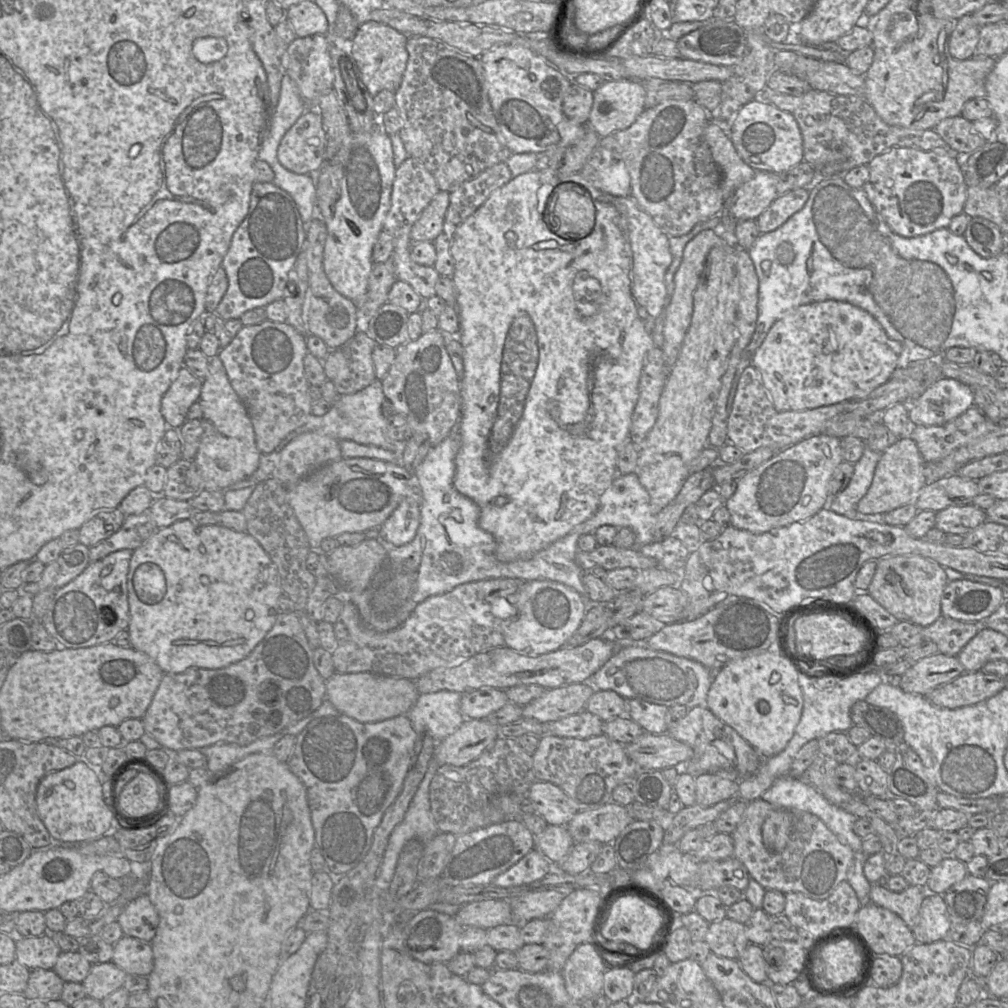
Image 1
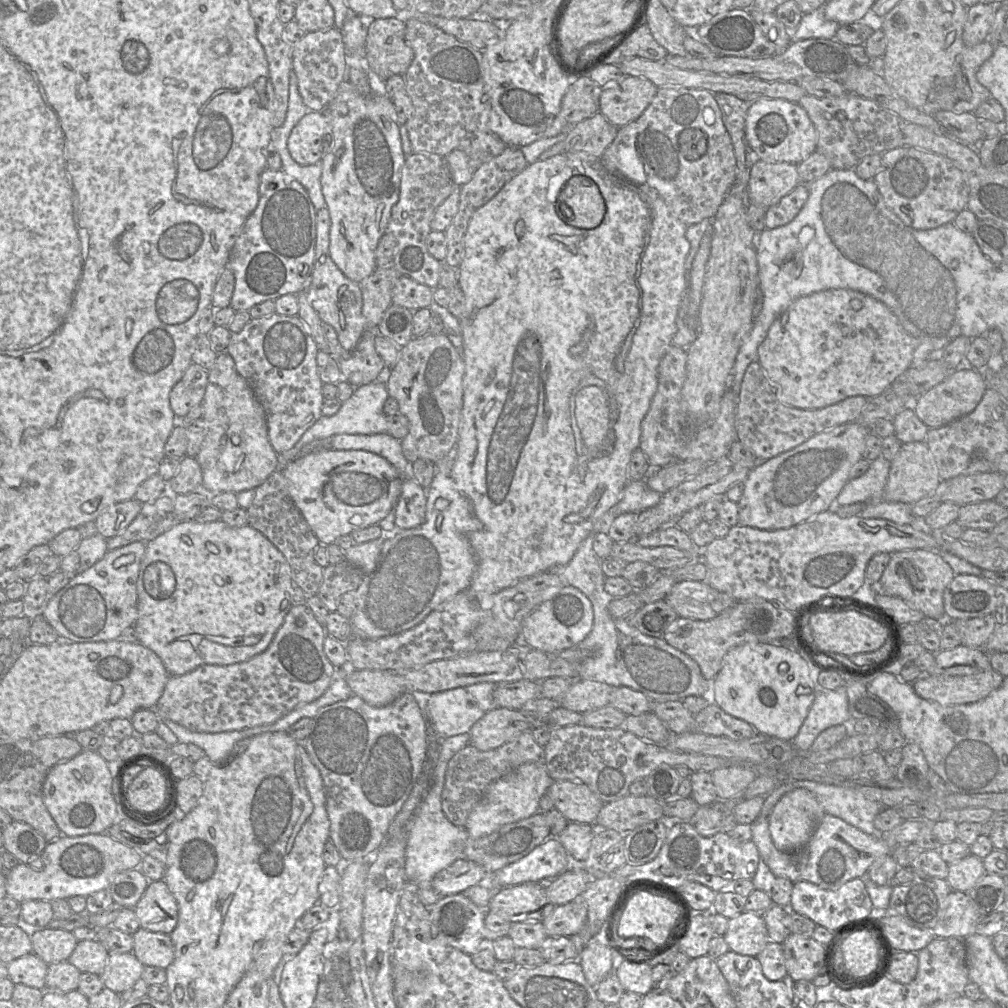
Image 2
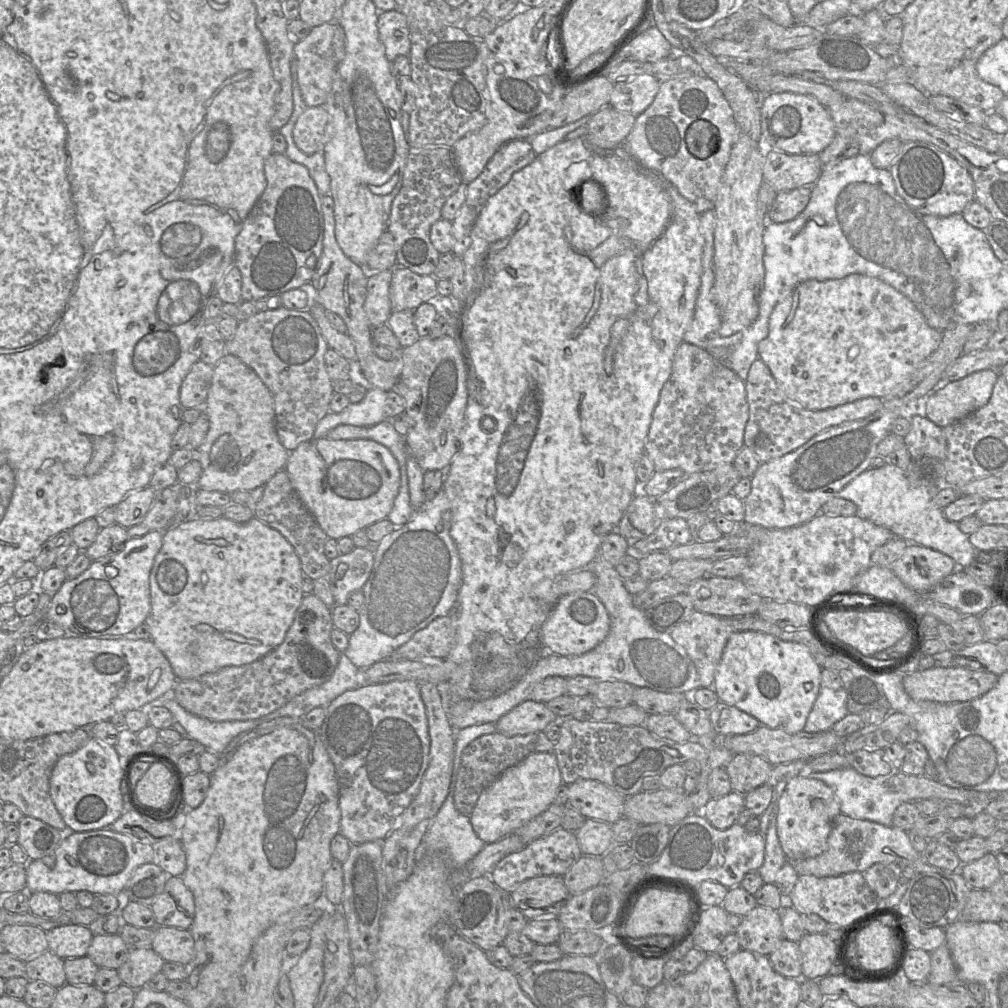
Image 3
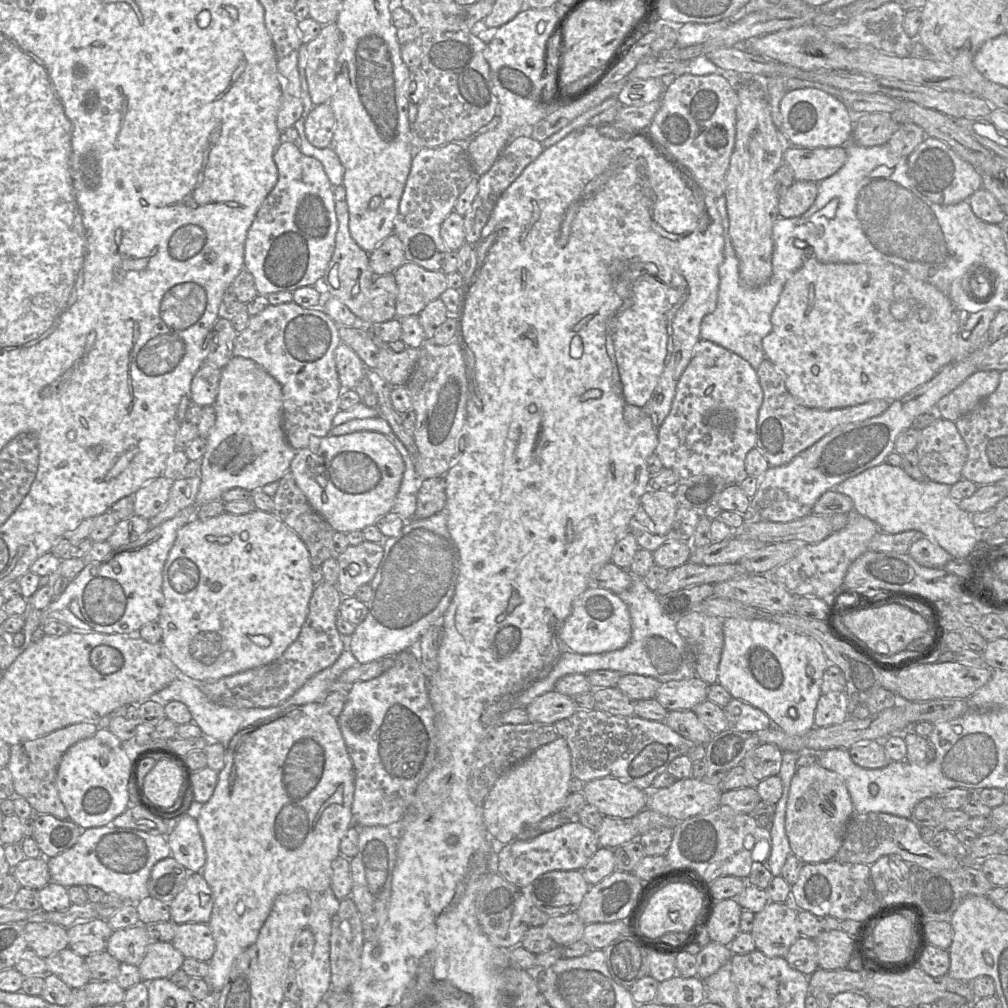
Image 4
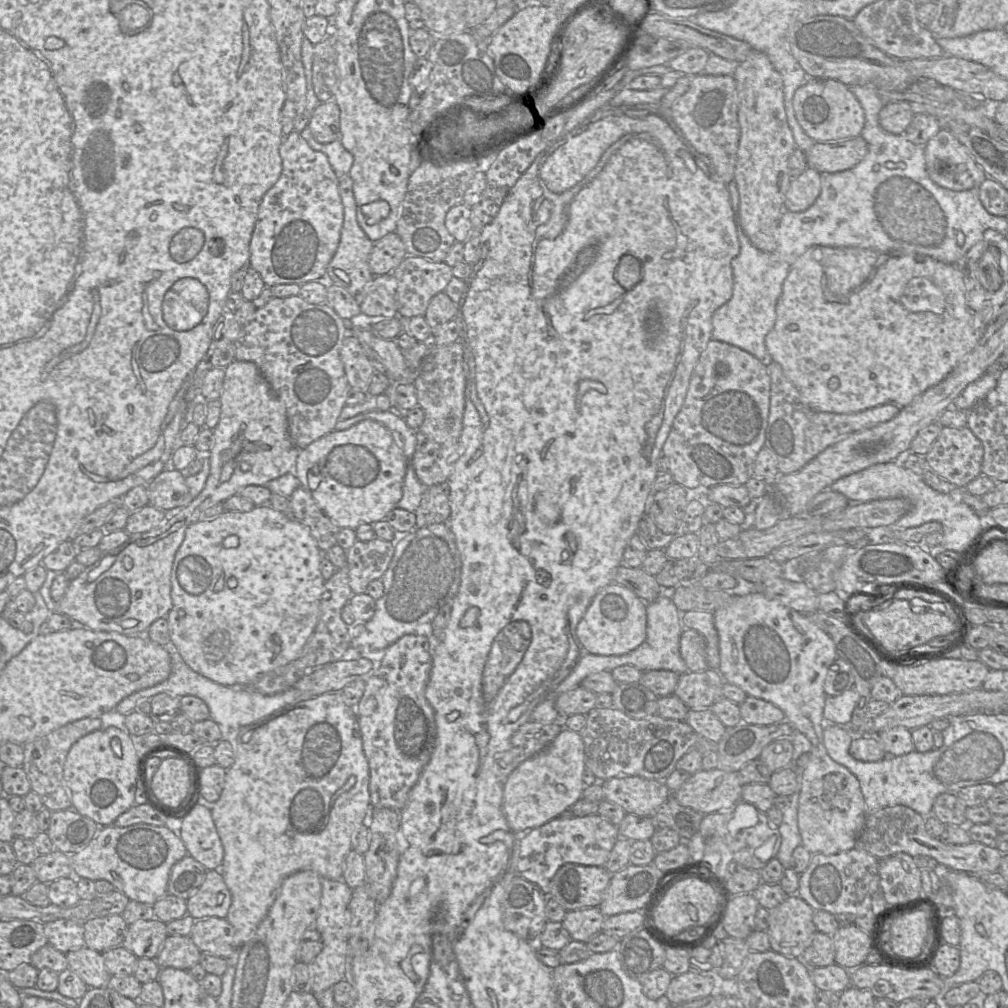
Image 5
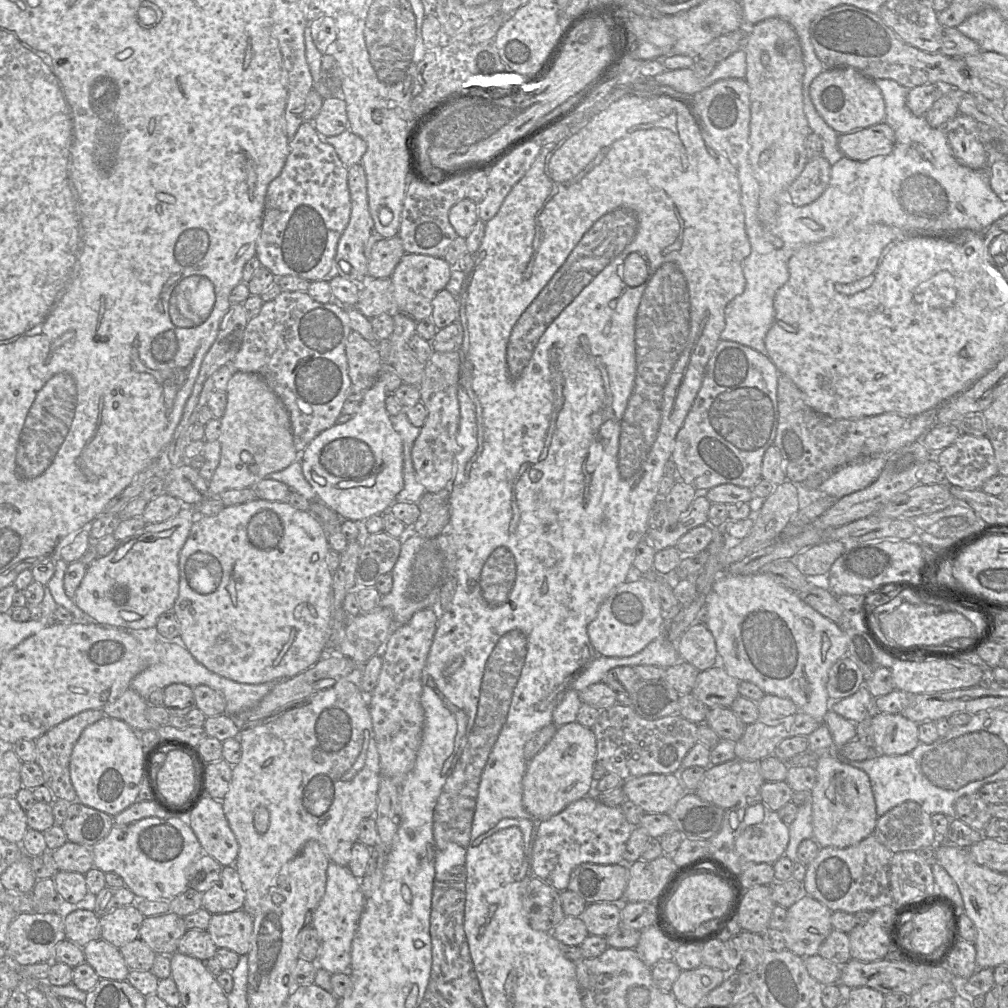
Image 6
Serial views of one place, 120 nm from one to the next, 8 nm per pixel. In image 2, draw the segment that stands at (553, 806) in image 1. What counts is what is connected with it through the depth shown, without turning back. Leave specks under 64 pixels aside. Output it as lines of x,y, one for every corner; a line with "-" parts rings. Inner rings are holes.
554,781
546,795
570,823
593,825
604,803
582,782

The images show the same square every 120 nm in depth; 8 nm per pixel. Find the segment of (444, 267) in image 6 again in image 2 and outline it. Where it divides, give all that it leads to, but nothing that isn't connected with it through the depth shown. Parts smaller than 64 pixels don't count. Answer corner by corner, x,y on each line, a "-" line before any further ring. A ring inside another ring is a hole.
401,275
393,288
392,303
410,310
426,308
434,302
433,292
434,289

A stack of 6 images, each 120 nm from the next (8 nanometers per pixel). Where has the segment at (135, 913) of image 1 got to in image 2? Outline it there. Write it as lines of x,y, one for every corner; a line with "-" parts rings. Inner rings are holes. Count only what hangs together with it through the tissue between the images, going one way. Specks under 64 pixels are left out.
163,880
150,882
134,907
142,929
170,934
178,920
178,905

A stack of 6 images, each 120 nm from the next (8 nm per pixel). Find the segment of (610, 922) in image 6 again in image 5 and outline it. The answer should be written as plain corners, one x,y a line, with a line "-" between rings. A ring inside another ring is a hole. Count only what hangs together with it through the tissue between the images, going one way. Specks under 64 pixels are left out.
588,907
566,911
561,923
570,934
571,940
586,942
602,930
605,918
599,907

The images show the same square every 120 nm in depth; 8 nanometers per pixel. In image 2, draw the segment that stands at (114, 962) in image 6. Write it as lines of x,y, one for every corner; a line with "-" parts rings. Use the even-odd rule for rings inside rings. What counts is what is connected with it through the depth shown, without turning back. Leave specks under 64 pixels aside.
33,953
7,963
8,978
15,984
45,989
49,965

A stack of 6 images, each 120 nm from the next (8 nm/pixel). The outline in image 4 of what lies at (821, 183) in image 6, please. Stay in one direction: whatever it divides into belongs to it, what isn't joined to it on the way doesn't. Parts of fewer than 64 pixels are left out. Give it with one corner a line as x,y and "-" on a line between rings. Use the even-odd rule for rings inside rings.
795,181
780,197
780,218
795,218
805,214
814,204
818,192
818,183

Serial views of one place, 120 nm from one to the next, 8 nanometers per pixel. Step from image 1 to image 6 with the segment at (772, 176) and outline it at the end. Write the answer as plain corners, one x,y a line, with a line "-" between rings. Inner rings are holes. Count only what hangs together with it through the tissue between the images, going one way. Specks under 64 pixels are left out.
885,122
839,135
838,145
844,157
858,162
889,155
896,142
894,130

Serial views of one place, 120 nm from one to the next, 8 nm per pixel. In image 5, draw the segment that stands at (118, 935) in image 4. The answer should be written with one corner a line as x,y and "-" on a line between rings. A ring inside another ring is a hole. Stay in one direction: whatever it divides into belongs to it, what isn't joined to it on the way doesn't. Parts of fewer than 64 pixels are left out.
138,920
128,925
121,946
138,958
155,958
167,937
166,923
161,920

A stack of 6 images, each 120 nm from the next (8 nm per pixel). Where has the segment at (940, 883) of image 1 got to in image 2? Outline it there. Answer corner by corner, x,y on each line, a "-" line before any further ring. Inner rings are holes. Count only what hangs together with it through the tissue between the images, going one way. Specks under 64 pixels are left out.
971,854
960,861
949,864
946,881
952,891
965,892
985,874
982,858

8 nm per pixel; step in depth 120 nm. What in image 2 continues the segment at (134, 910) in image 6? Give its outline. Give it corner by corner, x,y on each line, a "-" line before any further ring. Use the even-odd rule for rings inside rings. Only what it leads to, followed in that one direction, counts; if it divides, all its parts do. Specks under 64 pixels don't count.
41,928
30,930
32,953
46,964
67,961
78,941
70,931

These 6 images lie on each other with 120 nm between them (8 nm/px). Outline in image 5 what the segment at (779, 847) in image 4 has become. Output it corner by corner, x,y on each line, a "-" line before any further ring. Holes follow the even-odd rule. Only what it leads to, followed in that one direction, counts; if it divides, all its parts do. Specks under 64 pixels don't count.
799,789
790,795
790,802
783,809
783,819
778,827
782,841
776,858
784,868
791,867
792,853
802,843
798,826
798,803

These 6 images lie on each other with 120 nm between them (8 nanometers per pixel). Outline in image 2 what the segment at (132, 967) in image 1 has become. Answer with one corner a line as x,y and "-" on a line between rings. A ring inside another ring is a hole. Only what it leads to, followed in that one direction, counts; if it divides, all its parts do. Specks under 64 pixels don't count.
140,928
132,936
132,953
144,966
165,969
173,962
174,945
170,934

